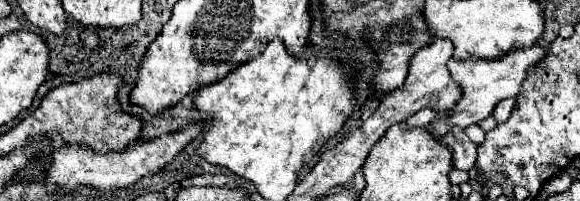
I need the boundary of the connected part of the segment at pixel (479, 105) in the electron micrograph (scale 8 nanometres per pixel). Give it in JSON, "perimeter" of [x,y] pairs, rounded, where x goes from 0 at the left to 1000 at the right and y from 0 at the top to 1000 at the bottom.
{"perimeter":[[[921,224],[921,234],[910,234],[910,244],[893,244],[893,254],[872,264],[859,294],[807,294],[807,303],[776,294],[772,353],[793,433],[797,493],[790,512],[783,512],[783,532],[752,562],[752,592],[745,592],[738,652],[752,692],[762,692],[779,632],[797,632],[800,642],[807,622],[828,612],[831,592],[845,582],[859,502],[876,493],[876,483],[890,483],[897,463],[897,433],[900,433],[900,403],[907,393],[910,333],[928,313],[938,274],[941,274],[941,244]]]}

